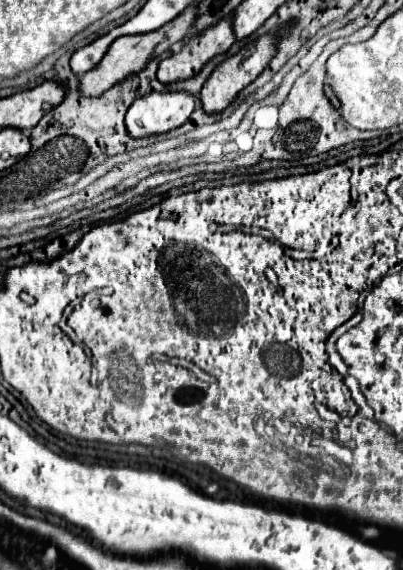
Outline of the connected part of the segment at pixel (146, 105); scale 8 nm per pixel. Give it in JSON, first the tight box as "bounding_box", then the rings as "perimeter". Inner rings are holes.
{"bounding_box":[126,92,196,138],"perimeter":[[[156,92],[134,102],[126,112],[130,138],[146,138],[180,128],[192,114],[196,98],[188,92]]]}

